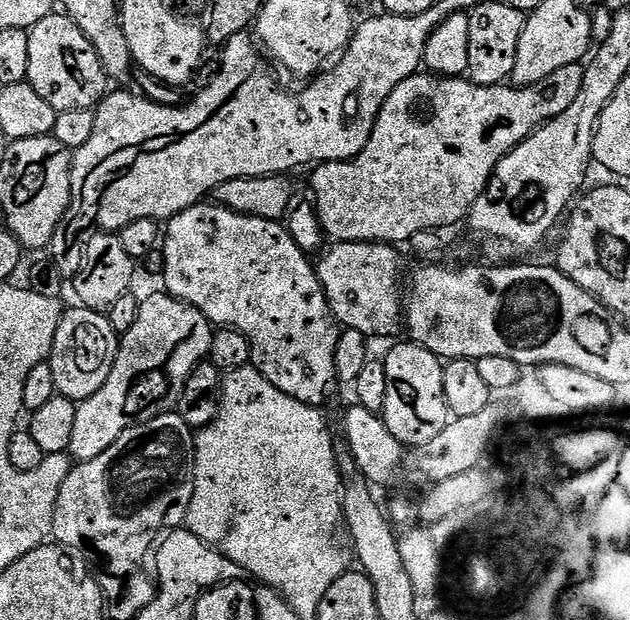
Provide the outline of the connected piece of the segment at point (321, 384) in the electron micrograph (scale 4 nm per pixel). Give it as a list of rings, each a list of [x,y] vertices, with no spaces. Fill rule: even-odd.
[[[217,204],[206,205],[193,206],[177,216],[179,223],[195,222],[202,226],[205,222],[214,222],[214,231],[211,234],[186,234],[182,242],[167,248],[166,271],[162,274],[166,281],[165,293],[204,312],[206,319],[215,327],[243,334],[250,345],[250,360],[254,369],[259,370],[285,395],[315,408],[323,407],[338,388],[336,344],[340,327],[330,313],[315,263],[299,248],[289,232],[283,233],[281,221],[248,216]],[[266,230],[274,234],[282,230],[282,242],[274,238],[270,246],[266,246]]]

